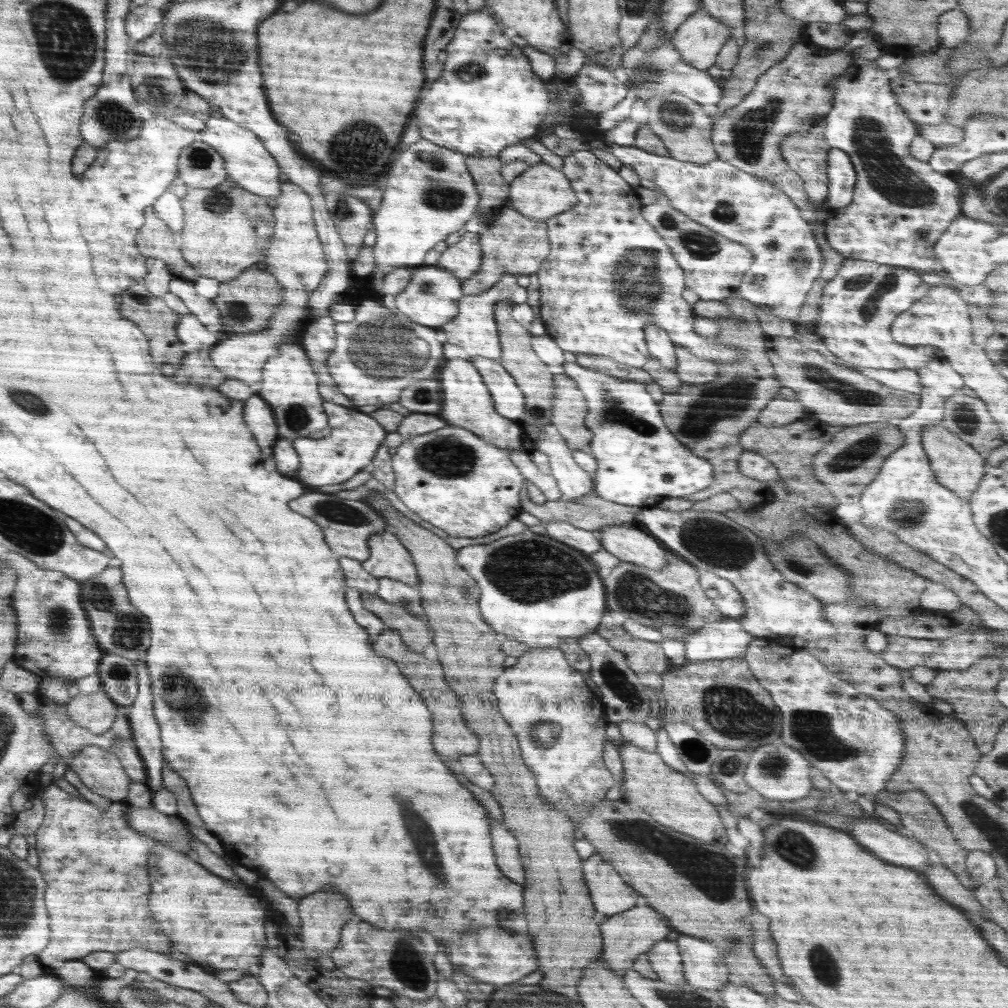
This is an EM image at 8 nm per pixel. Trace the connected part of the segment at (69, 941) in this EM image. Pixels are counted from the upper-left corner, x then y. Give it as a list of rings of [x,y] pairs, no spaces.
[[[54,785],[46,787],[43,794],[44,819],[32,837],[36,842],[38,868],[50,890],[46,891],[46,904],[50,904],[50,928],[54,928],[54,940],[46,952],[38,956],[42,964],[54,964],[56,960],[82,959],[90,952],[106,950],[120,953],[132,948],[150,948],[150,951],[168,956],[173,949],[169,936],[158,932],[158,924],[148,910],[150,894],[149,860],[152,858],[154,841],[132,829],[126,816],[127,803],[113,801],[102,810],[94,806],[82,794],[74,796]]]

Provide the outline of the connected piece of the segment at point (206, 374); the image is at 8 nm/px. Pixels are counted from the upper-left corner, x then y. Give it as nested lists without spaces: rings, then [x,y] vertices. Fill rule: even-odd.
[[[192,352],[182,358],[182,364],[176,370],[176,382],[194,382],[194,384],[208,384],[218,386],[226,376],[212,366],[208,352]]]

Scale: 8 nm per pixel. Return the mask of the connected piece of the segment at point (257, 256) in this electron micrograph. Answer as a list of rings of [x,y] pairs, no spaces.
[[[230,177],[216,188],[192,190],[182,198],[184,228],[182,254],[200,276],[216,278],[220,282],[234,280],[244,268],[264,258],[268,236],[272,234],[272,207],[264,197],[244,190]]]

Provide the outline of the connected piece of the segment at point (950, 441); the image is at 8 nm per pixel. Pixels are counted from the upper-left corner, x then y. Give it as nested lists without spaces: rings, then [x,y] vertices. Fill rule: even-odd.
[[[942,424],[926,426],[921,432],[921,445],[928,455],[938,484],[949,488],[960,498],[970,501],[985,474],[984,467],[986,464],[984,464],[984,458],[978,454],[978,451],[964,442],[958,435],[948,432]]]

